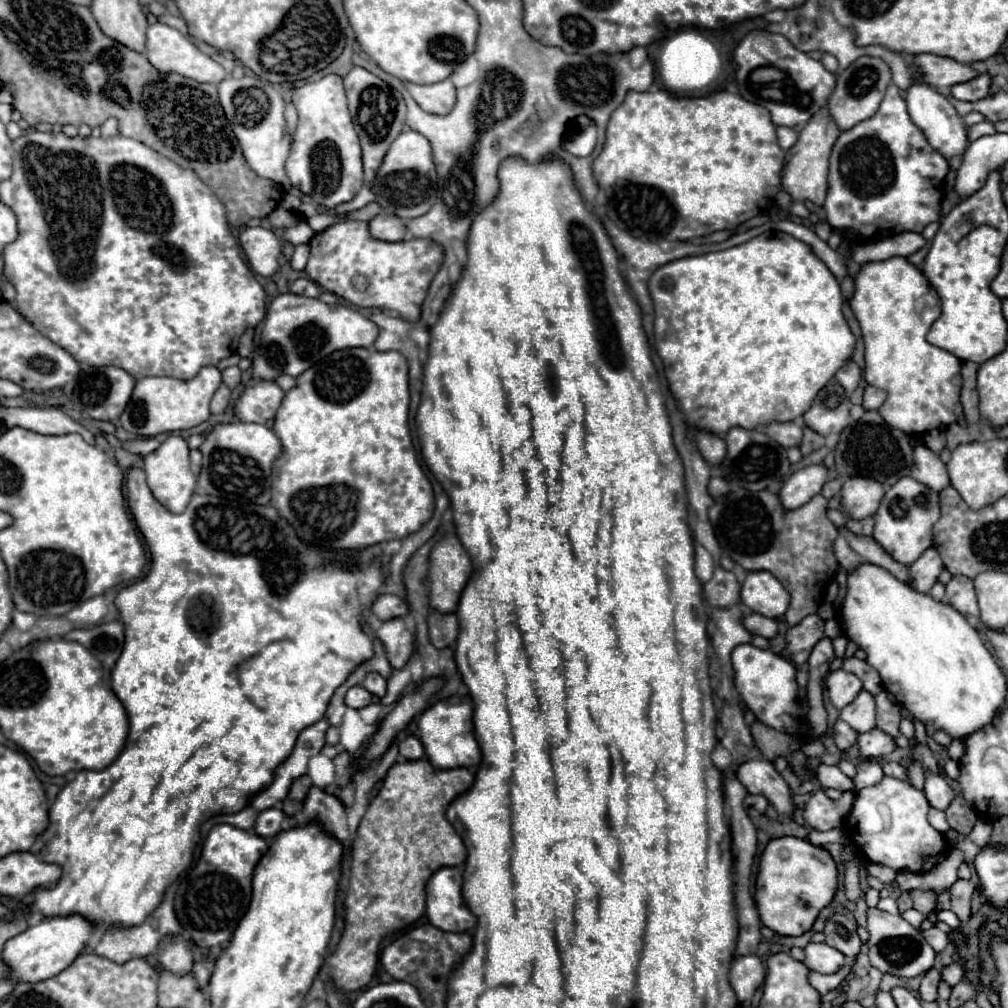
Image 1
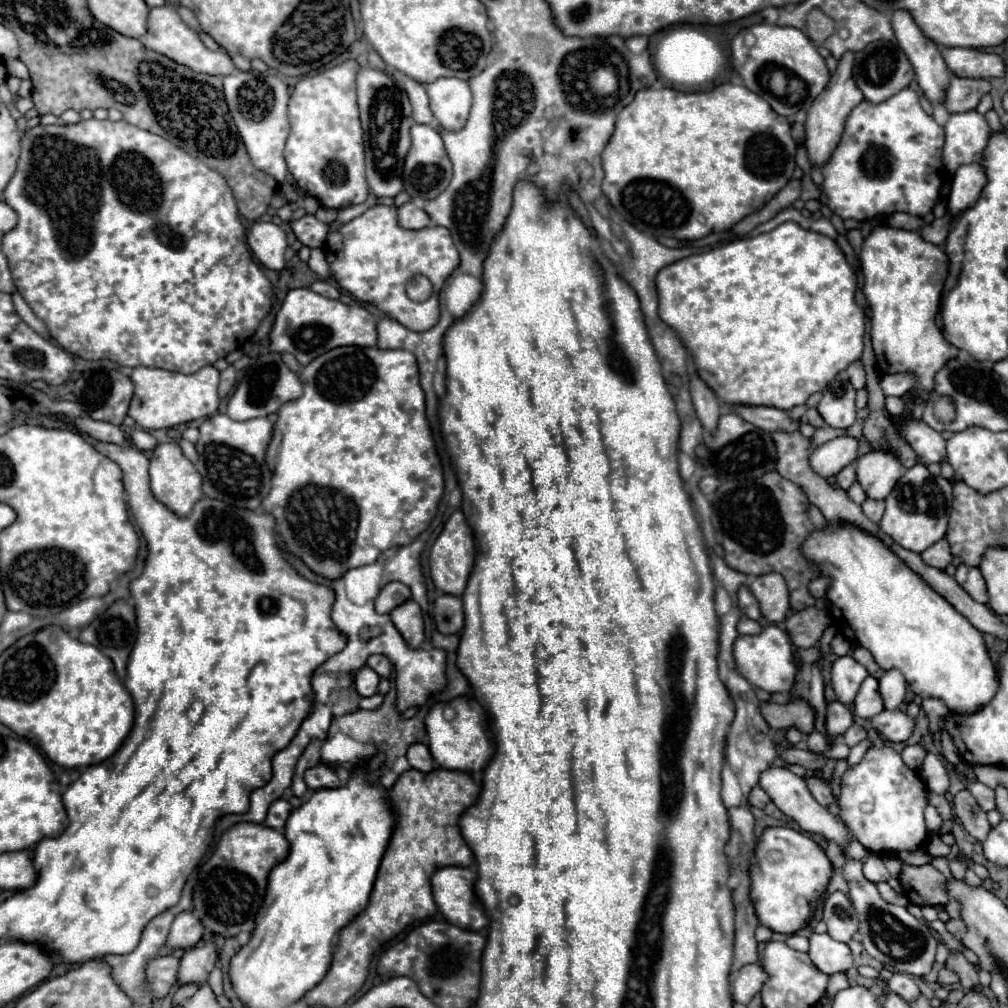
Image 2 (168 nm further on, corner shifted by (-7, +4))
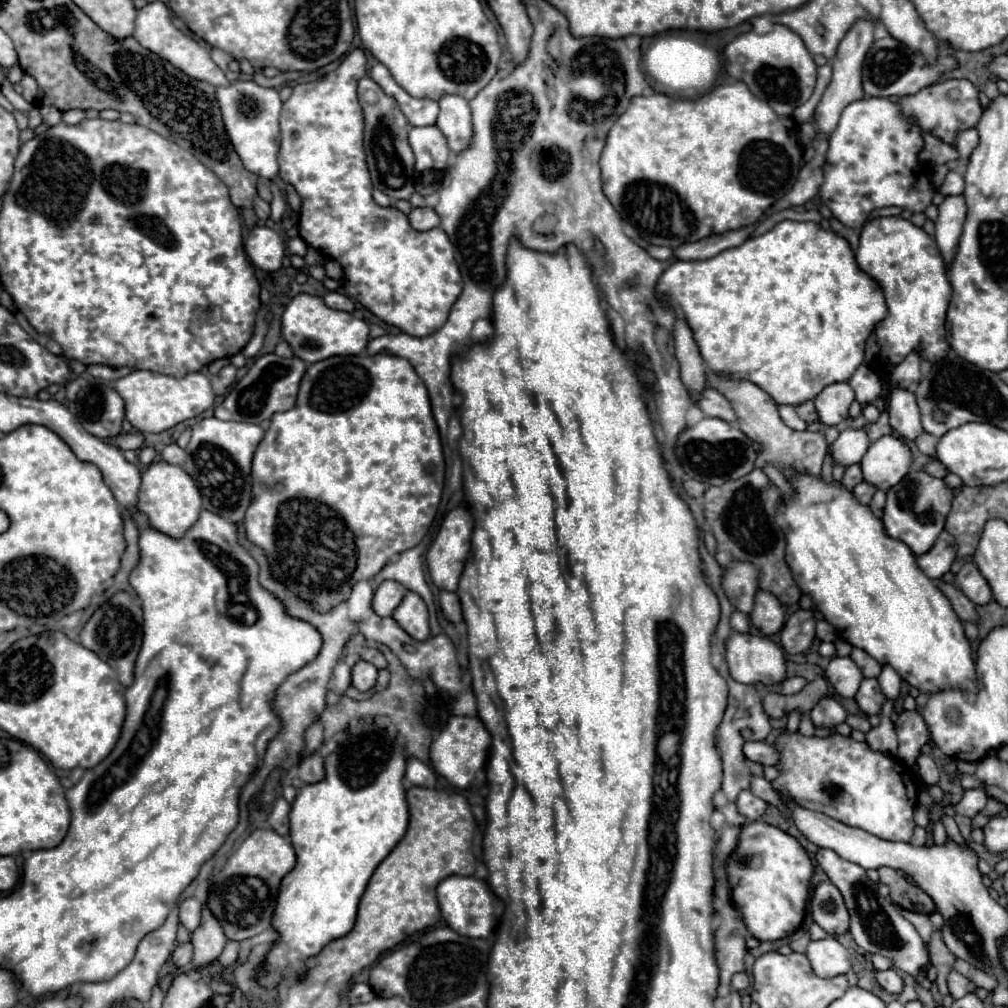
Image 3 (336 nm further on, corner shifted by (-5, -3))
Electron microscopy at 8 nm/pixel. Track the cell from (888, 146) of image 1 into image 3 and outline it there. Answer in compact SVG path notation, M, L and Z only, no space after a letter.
M879 97L859 99L845 107L841 113L837 129L829 137L827 165L825 165L825 181L821 185L823 203L831 209L831 213L847 227L861 229L867 221L869 213L881 207L903 207L909 211L925 211L933 199L933 187L929 181L929 169L921 167L919 151L923 149L923 135L917 127L909 125L909 121L899 113L899 105Z

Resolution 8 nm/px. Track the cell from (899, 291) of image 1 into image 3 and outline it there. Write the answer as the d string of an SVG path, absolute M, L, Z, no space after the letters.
M875 217L865 223L855 253L859 267L873 277L887 301L889 315L877 325L875 335L881 345L883 365L901 363L911 351L921 351L923 359L937 361L947 355L945 313L951 299L951 285L935 239L903 217Z

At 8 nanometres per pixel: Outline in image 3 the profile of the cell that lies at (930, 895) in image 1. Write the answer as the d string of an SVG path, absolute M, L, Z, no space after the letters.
M879 867L877 871L879 871L879 883L885 883L891 889L891 899L899 907L909 909L913 913L923 913L923 915L929 915L935 911L933 899L915 883L905 879L899 871L891 867Z

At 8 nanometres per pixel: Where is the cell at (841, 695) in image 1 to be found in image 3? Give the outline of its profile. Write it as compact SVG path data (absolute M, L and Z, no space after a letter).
M833 657L825 669L827 681L835 687L841 697L855 697L859 683L863 681L861 669L851 657Z

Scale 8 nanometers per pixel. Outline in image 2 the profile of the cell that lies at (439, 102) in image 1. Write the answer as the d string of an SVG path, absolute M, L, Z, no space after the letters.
M439 78L431 84L425 84L425 90L429 92L435 122L447 130L463 128L471 108L469 82L457 78Z

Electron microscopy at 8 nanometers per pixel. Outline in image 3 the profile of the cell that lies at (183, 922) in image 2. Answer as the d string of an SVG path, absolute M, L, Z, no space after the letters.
M187 897L181 903L179 921L187 927L189 933L193 933L199 927L199 923L201 923L201 903L195 897Z

